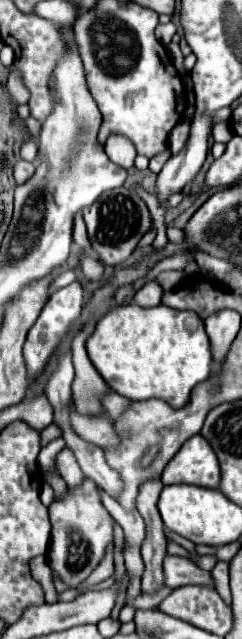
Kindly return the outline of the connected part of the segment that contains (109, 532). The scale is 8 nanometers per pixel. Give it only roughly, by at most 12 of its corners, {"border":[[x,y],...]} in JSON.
{"border":[[95,482],[49,506],[49,566],[67,588],[113,540]]}

